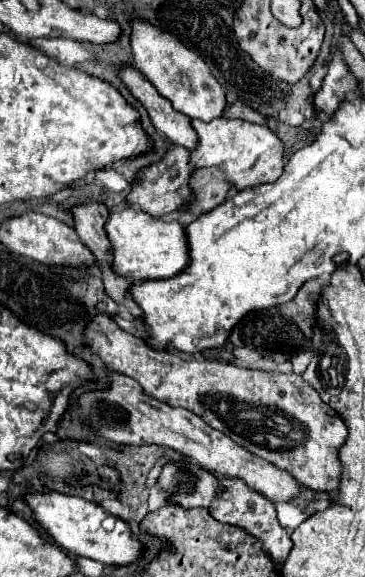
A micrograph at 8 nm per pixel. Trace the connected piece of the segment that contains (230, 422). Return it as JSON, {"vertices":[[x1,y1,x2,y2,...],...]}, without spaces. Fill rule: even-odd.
{"vertices":[[96,314,82,332,84,344,92,348,92,352,110,368,120,374,126,374,134,378,148,396,166,402,170,406,182,406,186,410,196,412,202,420,206,416,206,422,230,436,236,444,244,446,246,450,254,452,256,456,264,460,272,460,278,468,284,468,292,472,306,488,312,490,324,490,324,492,336,492,340,486,342,468,330,468,330,444,340,448,346,440,346,426,338,416,330,416,330,406,324,404,314,388,302,380,298,374,278,374,268,376,260,370,248,370,238,368,230,362,198,362,198,360,184,360,176,354,158,352,146,346,142,338,136,338,128,332,124,332,108,314]]}

